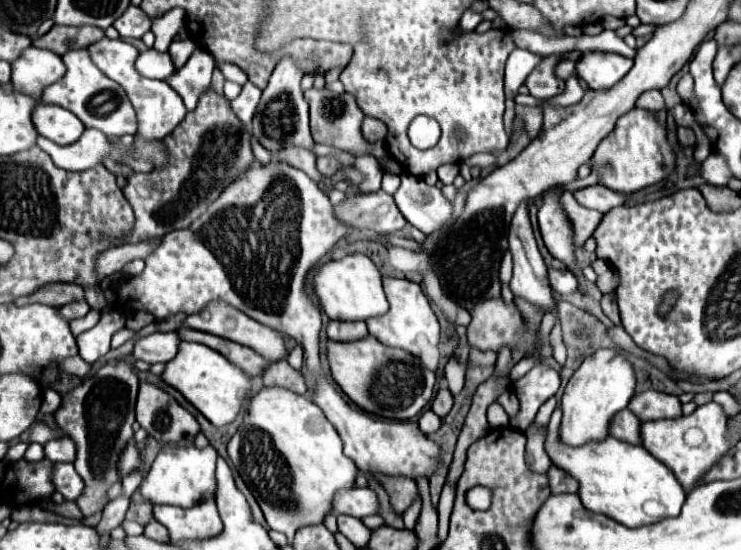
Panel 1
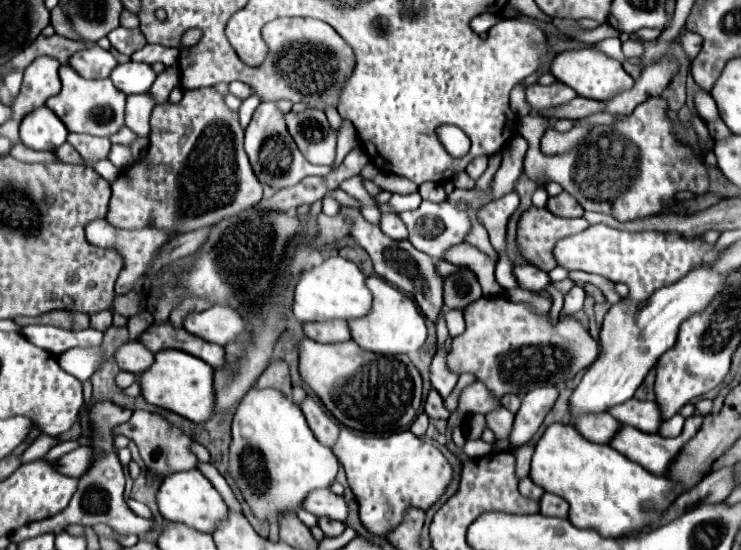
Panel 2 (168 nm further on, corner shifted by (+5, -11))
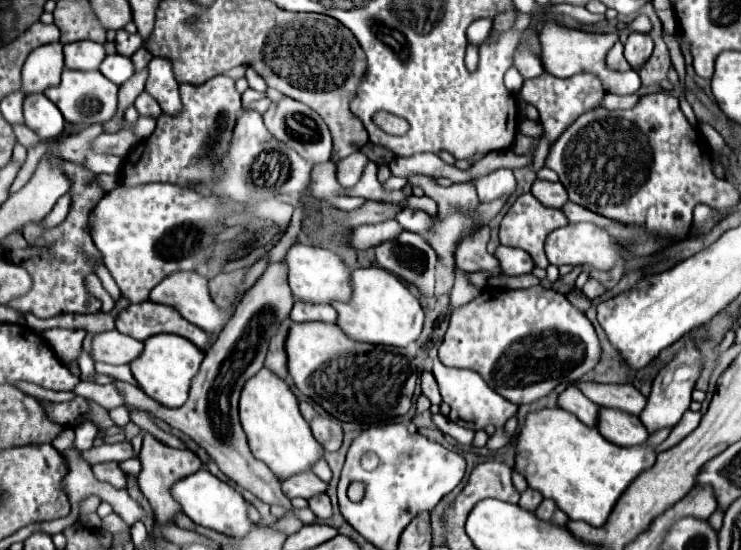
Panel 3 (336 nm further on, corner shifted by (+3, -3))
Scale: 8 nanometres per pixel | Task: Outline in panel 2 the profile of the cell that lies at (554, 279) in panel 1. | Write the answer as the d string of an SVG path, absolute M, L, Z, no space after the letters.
M532 264L514 266L514 276L516 276L516 282L518 282L520 288L532 290L532 292L542 292L550 284L548 274L542 272L542 270L538 270Z

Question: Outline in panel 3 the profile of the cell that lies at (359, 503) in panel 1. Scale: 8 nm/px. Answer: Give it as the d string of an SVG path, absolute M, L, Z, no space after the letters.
M304 472L304 474L298 474L298 476L292 476L288 480L282 480L282 492L288 496L288 498L312 498L312 496L318 496L318 494L326 494L328 490L328 484L324 480L320 480L314 472Z

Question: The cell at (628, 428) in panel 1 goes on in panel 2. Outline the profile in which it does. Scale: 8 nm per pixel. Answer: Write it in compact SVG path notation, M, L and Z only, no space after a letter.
M608 412L600 414L582 414L572 420L572 426L584 434L586 440L592 440L596 444L608 444L612 436L620 430L620 422L612 418Z

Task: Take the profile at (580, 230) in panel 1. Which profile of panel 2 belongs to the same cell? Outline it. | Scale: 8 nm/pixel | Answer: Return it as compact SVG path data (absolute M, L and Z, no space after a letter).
M530 206L518 220L516 244L522 258L544 272L550 272L556 266L552 256L556 240L578 234L584 228L588 228L584 218L560 218L546 208Z

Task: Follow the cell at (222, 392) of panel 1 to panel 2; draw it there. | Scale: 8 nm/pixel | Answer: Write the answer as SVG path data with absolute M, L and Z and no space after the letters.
M172 348L156 352L154 364L140 374L140 390L148 404L176 412L192 422L206 422L214 414L214 392L212 392L212 366L196 356L176 352Z

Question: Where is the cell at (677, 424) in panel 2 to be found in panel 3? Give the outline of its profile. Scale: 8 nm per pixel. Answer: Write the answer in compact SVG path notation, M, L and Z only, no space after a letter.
M562 408L538 410L526 416L526 424L520 430L518 450L516 450L516 470L526 476L530 488L542 492L544 498L552 498L558 504L558 508L568 514L570 520L584 520L590 526L602 526L606 524L614 504L624 494L624 490L630 486L630 482L636 480L640 472L654 466L654 460L656 460L654 446L660 444L671 430L672 428L662 428L654 432L646 446L622 448L622 446L608 442L596 428L582 424L576 416L572 416L570 412Z

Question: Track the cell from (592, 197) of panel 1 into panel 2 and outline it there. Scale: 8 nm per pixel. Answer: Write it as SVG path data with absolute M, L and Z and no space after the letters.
M562 192L558 196L550 196L546 202L546 210L554 212L556 216L562 216L562 218L580 218L584 214L580 204L576 204L576 200L572 196L568 196L566 192Z

